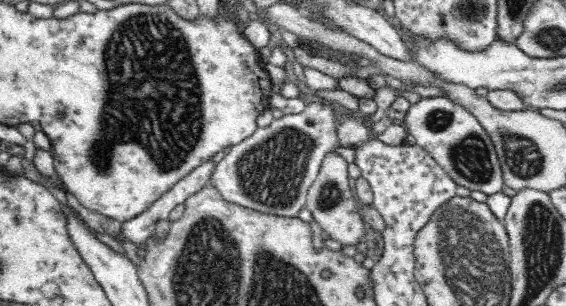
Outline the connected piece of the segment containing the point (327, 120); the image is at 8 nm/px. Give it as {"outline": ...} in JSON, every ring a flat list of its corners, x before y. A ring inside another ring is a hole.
{"outline":[[322,102,306,103,301,113,285,114,274,119,269,126,258,127,246,140,229,149,213,169,209,183,219,190,228,203,280,217,295,218,306,207,307,195,317,177,322,159,340,146,336,132,336,115,331,105]]}

